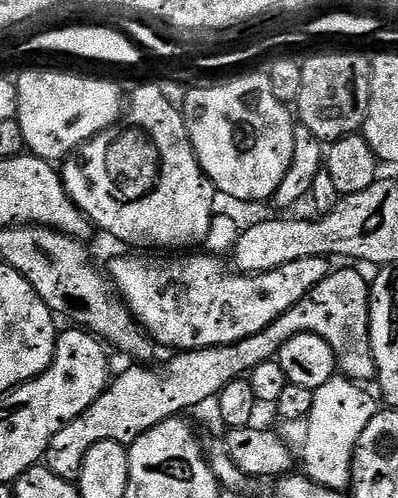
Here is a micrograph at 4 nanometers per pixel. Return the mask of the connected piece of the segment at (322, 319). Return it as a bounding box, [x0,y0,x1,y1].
[44,269,375,480]

